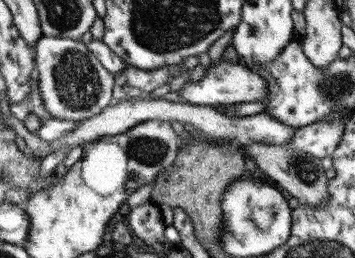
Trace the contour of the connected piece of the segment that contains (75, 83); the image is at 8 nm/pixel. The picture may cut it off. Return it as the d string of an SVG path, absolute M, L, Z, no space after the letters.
M43 36L35 45L36 72L48 112L58 120L82 121L113 103L115 74L79 39Z

